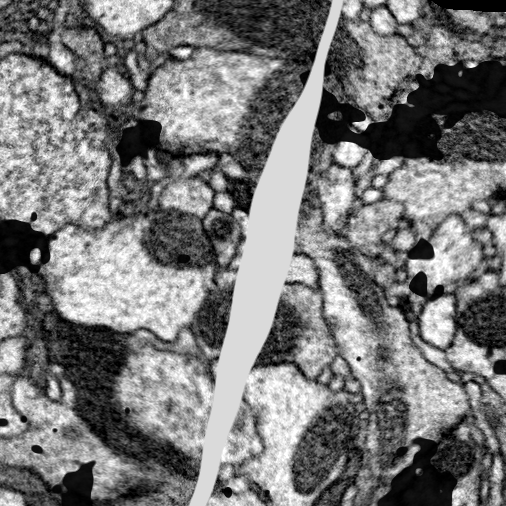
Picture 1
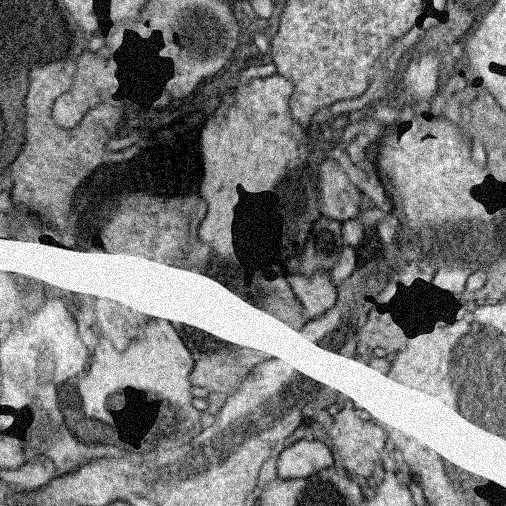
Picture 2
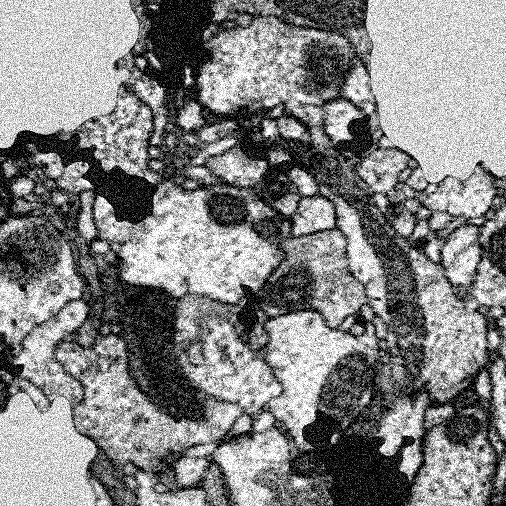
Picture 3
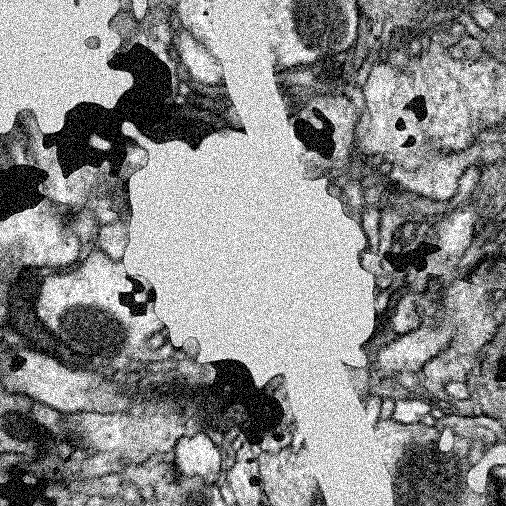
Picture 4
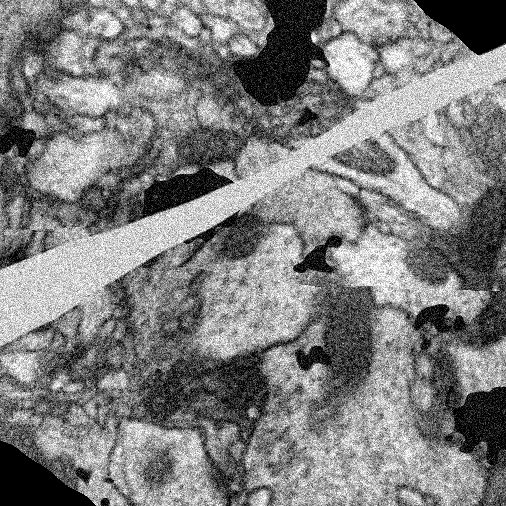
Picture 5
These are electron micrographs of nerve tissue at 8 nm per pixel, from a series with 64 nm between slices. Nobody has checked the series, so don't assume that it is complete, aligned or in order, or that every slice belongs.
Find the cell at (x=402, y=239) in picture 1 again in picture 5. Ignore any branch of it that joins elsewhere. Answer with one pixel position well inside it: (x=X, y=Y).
(x=241, y=45)

